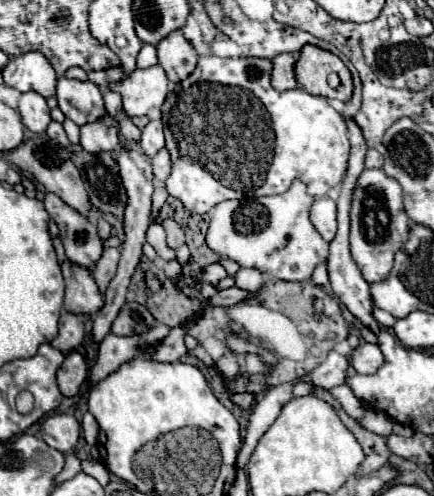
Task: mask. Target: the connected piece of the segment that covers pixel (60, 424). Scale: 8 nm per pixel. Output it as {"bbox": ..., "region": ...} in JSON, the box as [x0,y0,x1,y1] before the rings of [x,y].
{"bbox":[41,414,81,452],"region":[[[53,414],[41,424],[43,442],[59,452],[73,450],[79,440],[79,432],[81,426],[73,414]]]}

